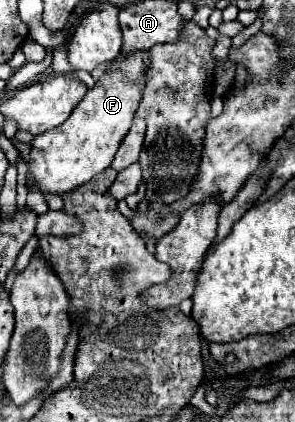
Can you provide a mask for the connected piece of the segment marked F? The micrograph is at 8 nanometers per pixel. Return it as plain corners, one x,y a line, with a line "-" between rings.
149,51
121,53
113,61
111,69
101,75
95,87
87,91
83,101
73,109
71,117
63,125
33,139
31,163
27,165
29,173
37,179
37,189
41,193
69,193
111,165
139,107
149,63

